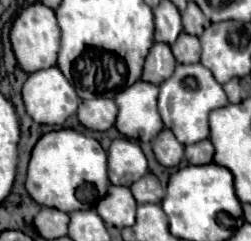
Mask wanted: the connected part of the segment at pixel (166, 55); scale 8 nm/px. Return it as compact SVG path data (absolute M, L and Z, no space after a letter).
M155 42L151 46L147 58L145 58L141 80L161 84L161 82L165 82L165 78L169 78L169 74L173 74L175 66L177 66L177 62L173 58L173 52L171 52L169 44Z

